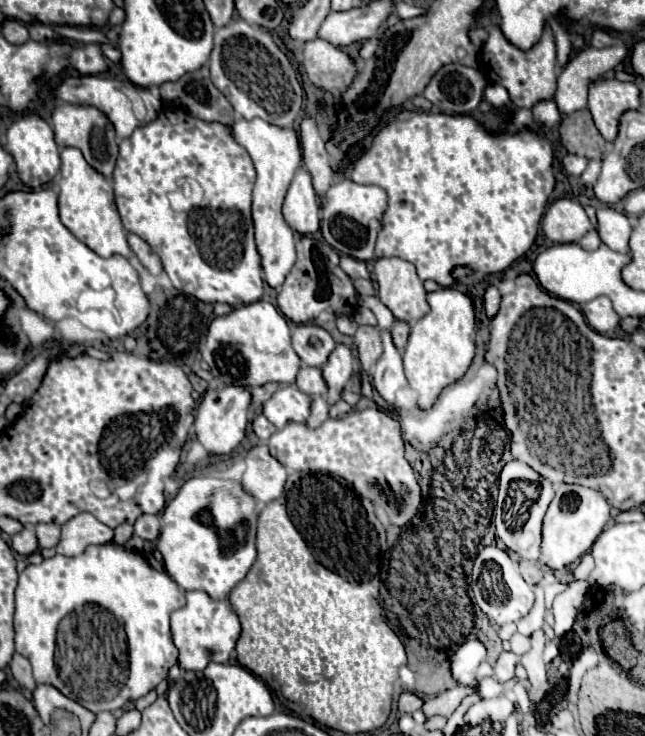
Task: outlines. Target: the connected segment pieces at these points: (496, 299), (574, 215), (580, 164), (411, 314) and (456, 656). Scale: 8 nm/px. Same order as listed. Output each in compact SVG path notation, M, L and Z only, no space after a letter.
M489 287L485 291L485 311L487 311L487 317L493 319L497 315L497 309L499 309L499 303L501 303L501 293L497 287Z
M557 199L547 209L541 229L553 243L577 243L591 229L591 221L577 201Z
M567 155L563 157L563 167L567 173L571 175L581 175L585 171L585 167L589 165L589 159L587 157L577 157L577 155Z
M379 257L373 265L373 273L375 273L375 279L379 283L379 299L393 311L395 319L401 319L401 321L407 321L407 323L413 323L417 319L421 319L427 311L429 311L429 305L425 301L425 289L423 289L423 281L417 277L417 269L413 263L409 261L403 261L399 257Z
M479 641L463 643L451 657L451 673L461 685L477 687L475 671L485 659L485 647Z

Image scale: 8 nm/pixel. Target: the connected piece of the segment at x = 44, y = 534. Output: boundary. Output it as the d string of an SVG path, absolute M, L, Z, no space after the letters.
M39 523L35 527L35 533L37 533L37 539L39 539L39 547L55 547L59 543L61 527L49 525L49 523Z

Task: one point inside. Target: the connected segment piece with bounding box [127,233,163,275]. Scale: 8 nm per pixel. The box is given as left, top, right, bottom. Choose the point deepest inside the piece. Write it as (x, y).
(148, 259)

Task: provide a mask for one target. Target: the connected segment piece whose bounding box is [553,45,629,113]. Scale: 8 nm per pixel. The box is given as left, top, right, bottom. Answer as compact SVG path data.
M615 45L607 49L587 47L577 57L573 57L557 79L555 103L561 113L573 113L587 105L587 85L589 81L613 71L625 57L629 49L625 45Z

